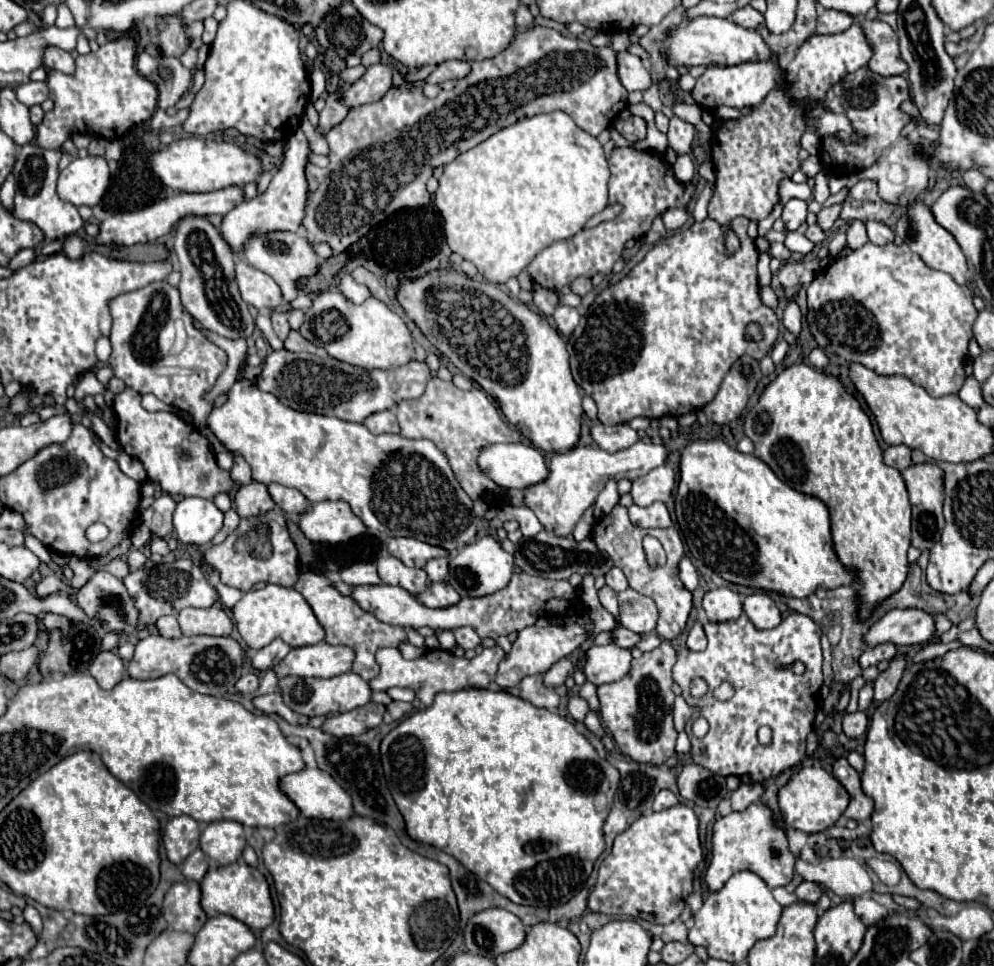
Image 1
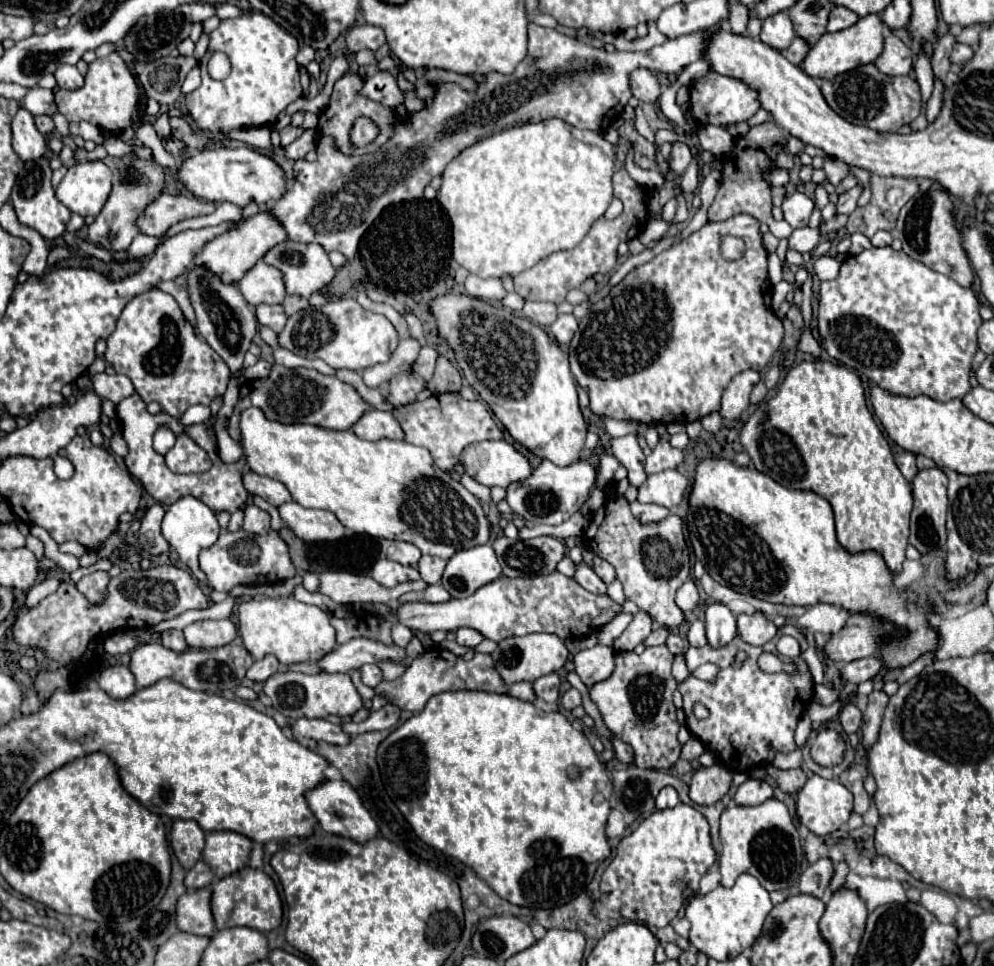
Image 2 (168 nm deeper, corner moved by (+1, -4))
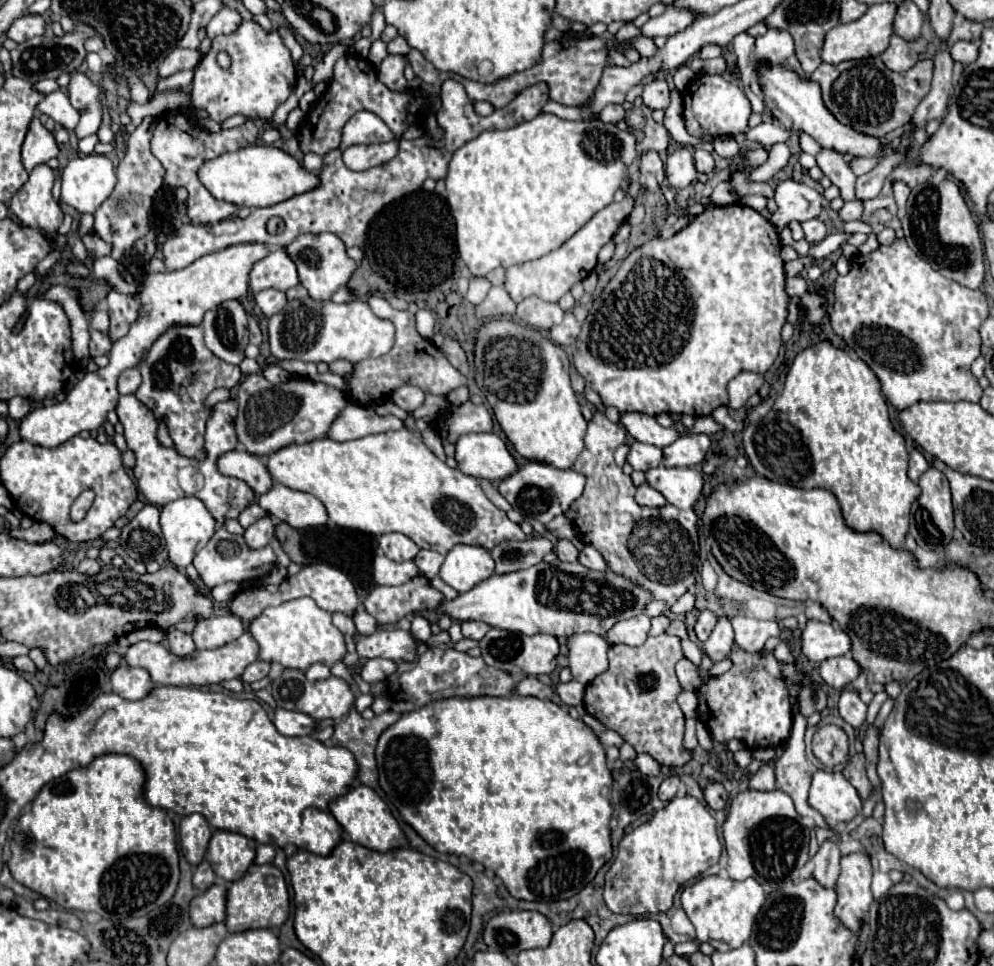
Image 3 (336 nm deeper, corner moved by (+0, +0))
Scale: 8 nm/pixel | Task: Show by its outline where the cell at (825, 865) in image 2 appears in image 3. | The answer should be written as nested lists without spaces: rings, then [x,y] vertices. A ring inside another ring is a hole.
[[[824,841],[818,853],[812,857],[814,871],[812,879],[816,879],[822,887],[834,887],[840,875],[840,849],[832,841]]]

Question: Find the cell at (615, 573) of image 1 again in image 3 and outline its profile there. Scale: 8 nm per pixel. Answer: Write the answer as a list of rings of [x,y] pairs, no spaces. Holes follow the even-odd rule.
[[[586,545],[584,551],[580,551],[580,563],[582,563],[584,567],[592,569],[592,571],[608,571],[608,563],[606,563],[606,561],[602,559],[602,555],[600,555],[594,547],[590,547],[590,545]]]

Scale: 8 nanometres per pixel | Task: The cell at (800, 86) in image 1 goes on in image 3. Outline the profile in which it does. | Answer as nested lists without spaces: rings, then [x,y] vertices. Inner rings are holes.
[[[880,3],[880,5],[872,5],[868,7],[868,11],[852,21],[852,23],[840,23],[834,29],[830,29],[826,33],[820,57],[824,63],[836,65],[842,61],[850,61],[850,59],[866,59],[866,57],[876,57],[880,55],[890,41],[892,35],[892,19],[896,13],[896,5],[894,3]]]

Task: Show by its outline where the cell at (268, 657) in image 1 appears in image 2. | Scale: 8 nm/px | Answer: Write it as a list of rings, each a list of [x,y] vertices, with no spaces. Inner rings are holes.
[[[267,655],[265,659],[255,661],[255,663],[249,667],[247,679],[251,679],[251,681],[267,681],[273,673],[277,673],[277,669],[279,669],[277,659],[275,659],[273,655]]]

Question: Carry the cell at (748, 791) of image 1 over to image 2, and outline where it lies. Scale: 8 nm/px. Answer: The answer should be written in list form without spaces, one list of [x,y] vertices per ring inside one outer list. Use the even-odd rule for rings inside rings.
[[[749,777],[743,785],[739,785],[733,799],[737,805],[759,805],[771,797],[773,797],[773,787],[767,781]]]

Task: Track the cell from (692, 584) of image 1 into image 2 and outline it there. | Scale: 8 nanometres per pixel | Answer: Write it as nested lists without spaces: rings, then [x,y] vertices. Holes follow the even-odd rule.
[[[689,579],[689,581],[677,591],[677,599],[675,599],[675,603],[677,603],[677,607],[679,607],[683,613],[687,613],[687,611],[695,609],[697,601],[699,601],[697,587],[695,587],[693,579]]]

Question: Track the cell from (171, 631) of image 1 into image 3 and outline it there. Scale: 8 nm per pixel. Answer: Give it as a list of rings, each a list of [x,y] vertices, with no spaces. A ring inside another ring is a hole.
[[[168,631],[166,643],[168,643],[170,651],[174,655],[178,655],[178,657],[186,657],[186,655],[190,655],[196,649],[192,637],[188,633],[182,633],[182,631]]]

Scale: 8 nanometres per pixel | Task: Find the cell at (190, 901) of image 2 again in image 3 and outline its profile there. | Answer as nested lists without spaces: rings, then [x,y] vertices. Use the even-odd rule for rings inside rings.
[[[212,885],[190,901],[190,921],[194,927],[210,927],[226,917],[226,887]]]

